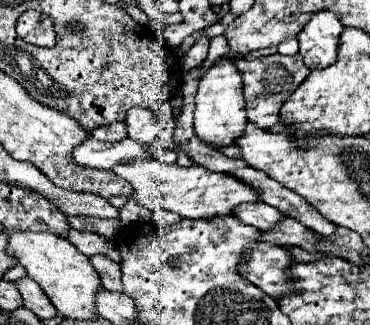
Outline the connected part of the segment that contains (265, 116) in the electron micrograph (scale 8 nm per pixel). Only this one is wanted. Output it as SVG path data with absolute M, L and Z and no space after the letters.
M299 54L295 56L265 56L265 58L255 58L255 60L245 60L237 58L235 66L239 68L243 76L243 92L245 92L245 104L247 104L247 116L253 124L259 128L269 128L275 122L279 122L279 116L271 116L271 88L273 86L299 86L303 78L307 78L309 70Z

